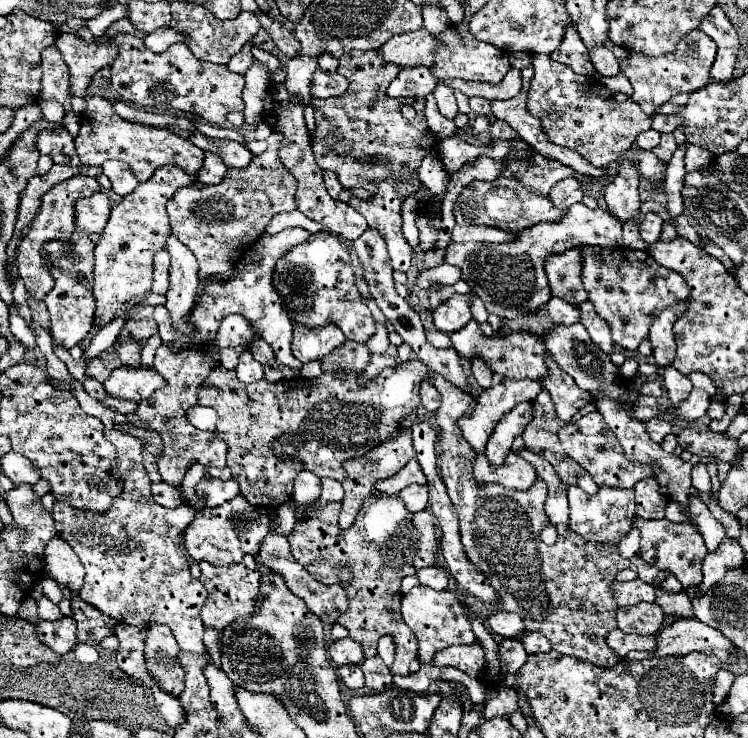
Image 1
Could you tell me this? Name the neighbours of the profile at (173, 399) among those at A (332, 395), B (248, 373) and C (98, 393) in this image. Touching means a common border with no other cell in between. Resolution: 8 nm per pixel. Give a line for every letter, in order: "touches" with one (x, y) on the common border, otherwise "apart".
A: touches (225, 444)
B: apart
C: apart

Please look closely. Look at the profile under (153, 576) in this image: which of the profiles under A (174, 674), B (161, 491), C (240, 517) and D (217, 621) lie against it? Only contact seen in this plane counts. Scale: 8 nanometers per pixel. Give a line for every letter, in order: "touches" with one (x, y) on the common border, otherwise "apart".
A: touches (171, 633)
B: touches (160, 504)
C: touches (184, 530)
D: touches (204, 602)

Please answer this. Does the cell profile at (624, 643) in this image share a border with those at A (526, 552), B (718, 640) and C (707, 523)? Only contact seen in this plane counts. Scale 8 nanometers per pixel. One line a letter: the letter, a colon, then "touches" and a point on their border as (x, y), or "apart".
A: touches (608, 646)
B: touches (655, 644)
C: apart

